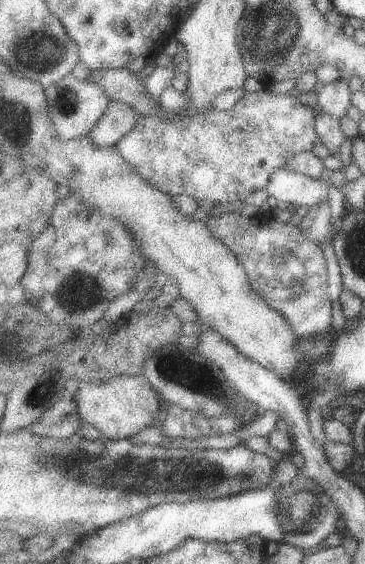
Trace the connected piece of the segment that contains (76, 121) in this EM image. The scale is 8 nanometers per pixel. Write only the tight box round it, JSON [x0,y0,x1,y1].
[46,74,113,141]

